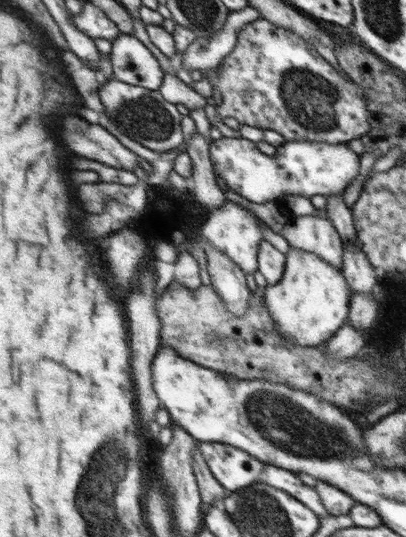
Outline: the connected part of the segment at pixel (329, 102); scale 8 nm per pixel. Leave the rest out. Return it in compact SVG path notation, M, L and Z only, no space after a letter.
M260 18L240 29L235 45L218 67L207 71L209 80L213 81L222 97L220 106L216 105L217 116L221 120L223 117L233 117L250 127L271 129L280 133L285 141L323 141L334 145L361 138L372 129L368 111L370 103L365 89L344 81L310 42L294 32Z

